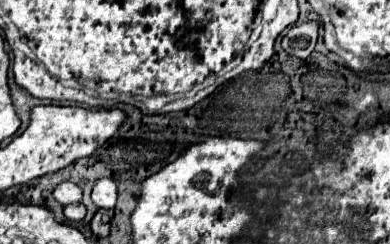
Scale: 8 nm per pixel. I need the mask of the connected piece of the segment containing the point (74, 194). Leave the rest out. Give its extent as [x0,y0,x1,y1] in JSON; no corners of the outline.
[52,182,82,206]

